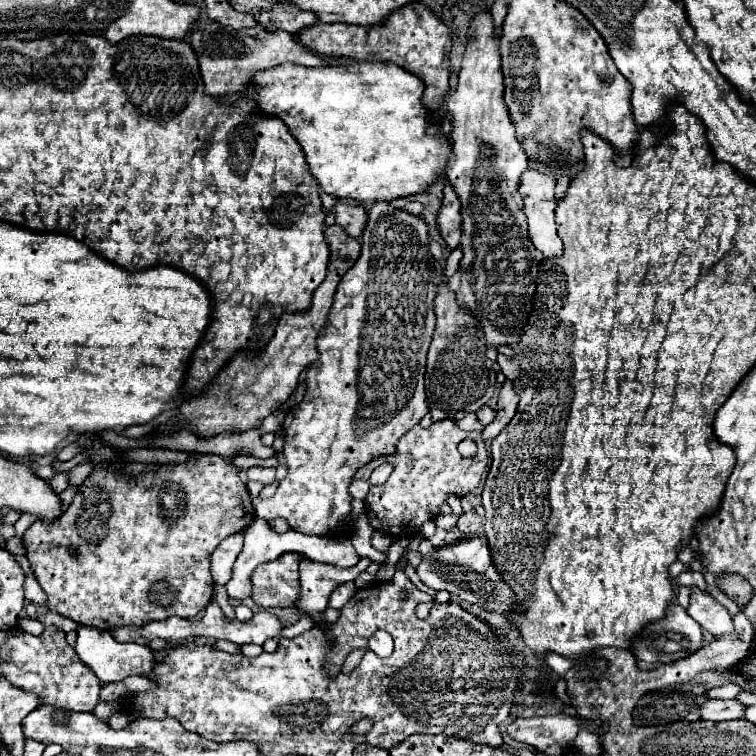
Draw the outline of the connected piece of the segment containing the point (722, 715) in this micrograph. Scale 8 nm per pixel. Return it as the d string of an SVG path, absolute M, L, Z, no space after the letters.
M735 699L731 701L707 701L703 709L699 709L701 721L731 721L743 715L743 705Z

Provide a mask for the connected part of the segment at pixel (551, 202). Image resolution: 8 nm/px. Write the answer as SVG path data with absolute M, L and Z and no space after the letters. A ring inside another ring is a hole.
M529 169L521 175L519 193L525 201L529 237L535 249L539 249L547 261L561 257L563 245L555 229L555 179L551 173Z

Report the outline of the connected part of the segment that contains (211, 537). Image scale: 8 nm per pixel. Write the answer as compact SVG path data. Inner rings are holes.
M91 439L91 445L87 445L85 453L89 453L89 461L93 465L93 471L87 475L87 479L79 485L77 495L73 499L73 503L69 505L69 509L63 513L63 517L59 517L59 521L53 521L51 525L39 525L39 521L35 521L23 535L23 543L27 547L27 559L31 563L31 569L39 581L39 585L43 587L43 591L49 597L47 607L73 619L79 625L89 625L89 627L97 627L103 631L113 631L117 627L123 625L147 625L151 621L159 621L159 619L167 619L167 617L183 617L183 619L193 619L197 613L201 613L207 603L213 597L213 579L211 579L211 569L209 569L209 557L215 551L215 547L229 535L245 531L247 525L253 521L253 507L251 507L251 497L247 493L245 483L239 479L239 469L231 463L231 457L221 457L221 455L211 455L211 453L193 453L185 463L175 463L175 469L161 465L155 471L145 471L139 475L127 475L121 471L119 463L119 451L115 451L109 445L103 445L101 441ZM69 545L79 547L81 557L71 557L69 555Z

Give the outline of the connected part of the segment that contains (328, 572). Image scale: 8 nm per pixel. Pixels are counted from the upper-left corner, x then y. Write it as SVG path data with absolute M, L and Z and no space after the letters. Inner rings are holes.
M307 557L301 559L299 565L299 583L301 583L301 597L295 605L299 615L309 617L315 625L323 627L327 625L327 621L323 619L323 613L327 609L329 597L335 591L335 587L339 587L341 583L353 581L360 573L365 571L371 560L362 557L357 567L353 569L341 569L335 565L327 565L327 563L317 563L311 561Z

